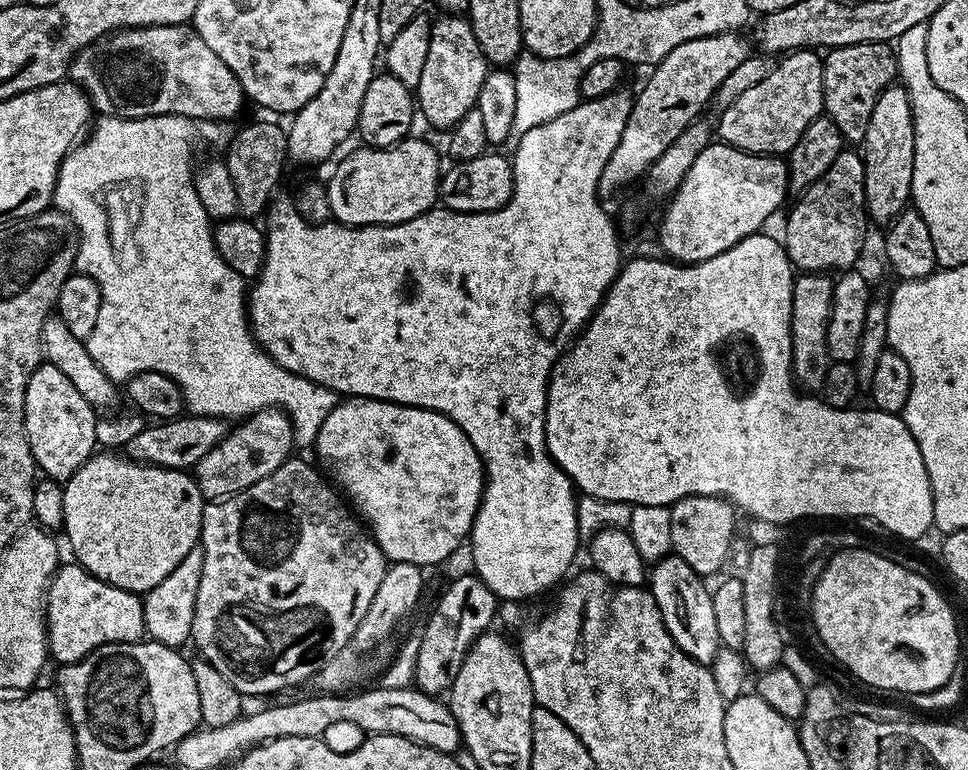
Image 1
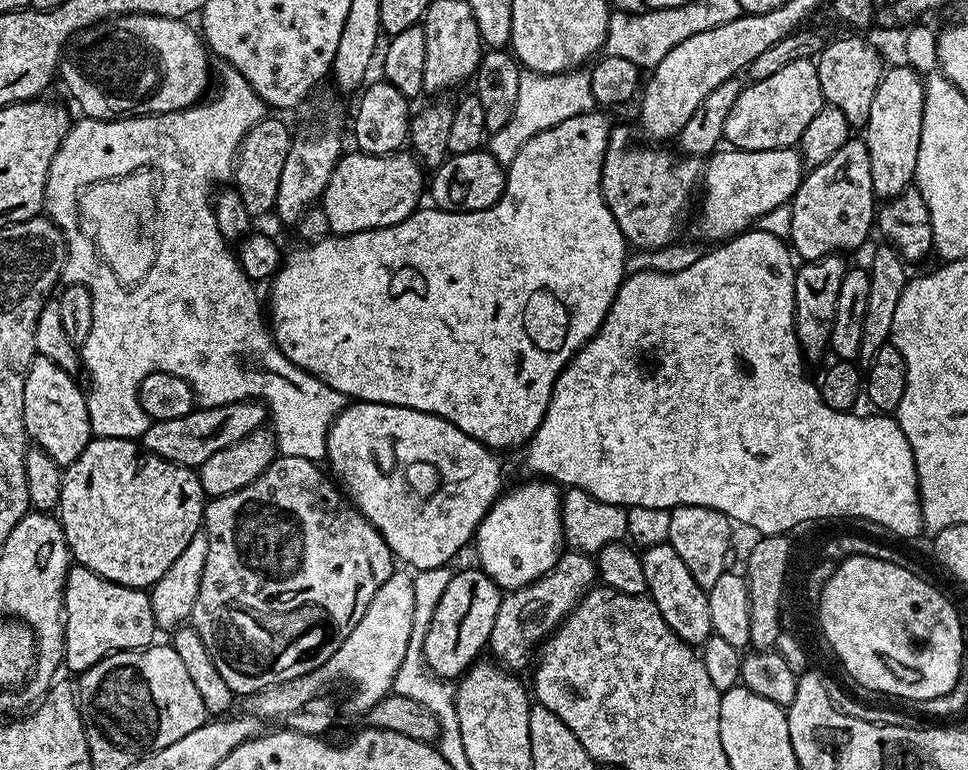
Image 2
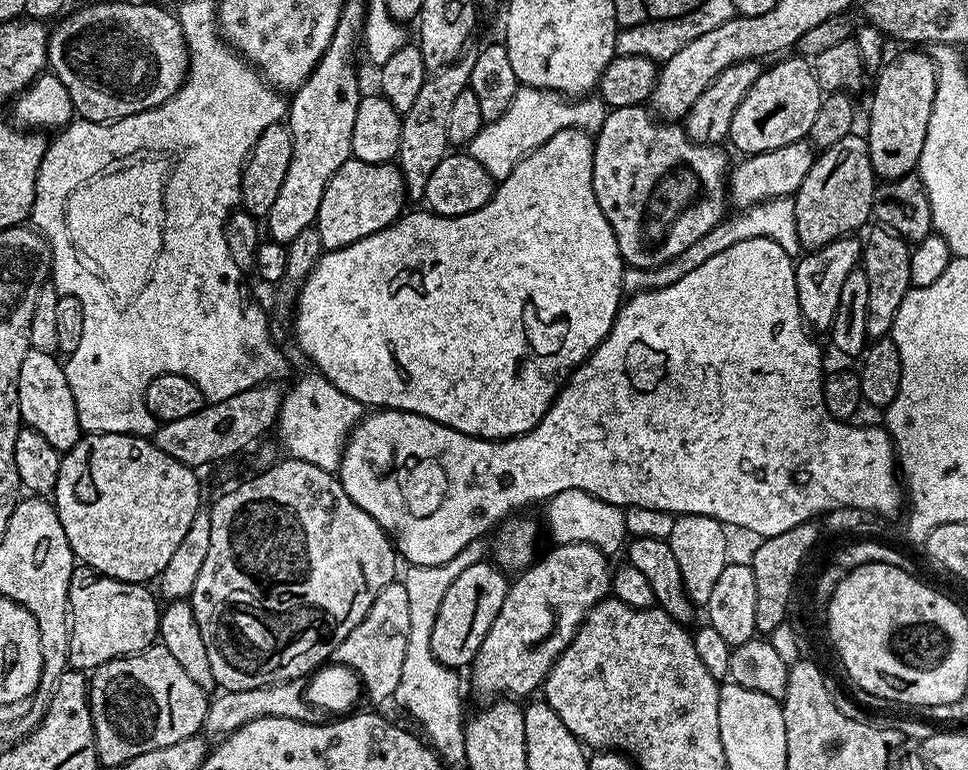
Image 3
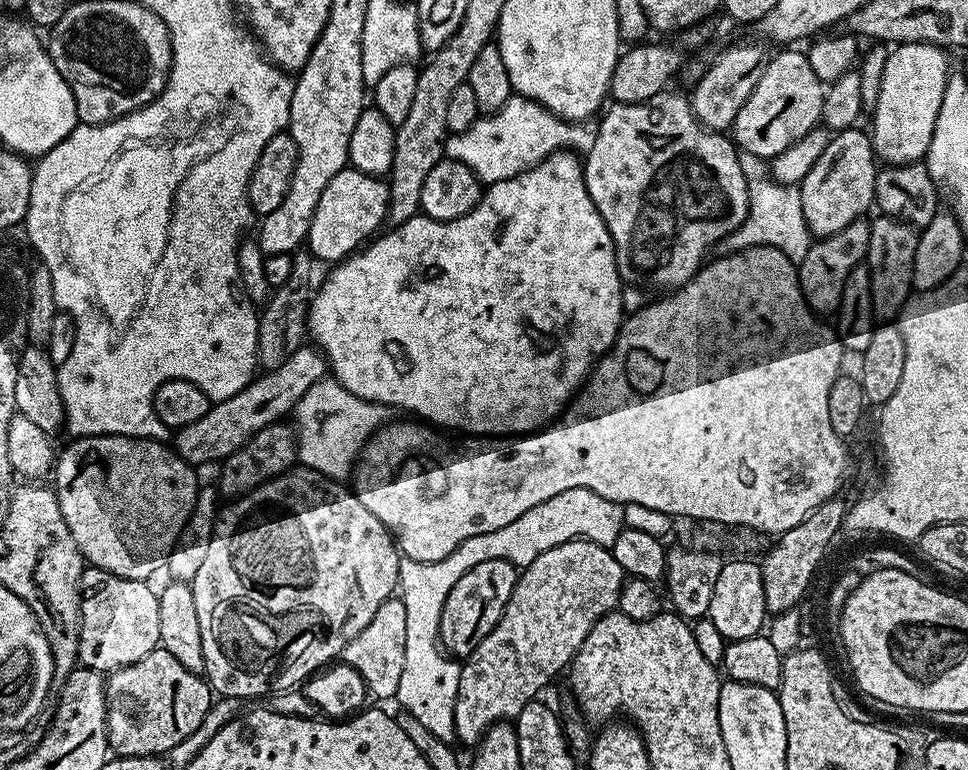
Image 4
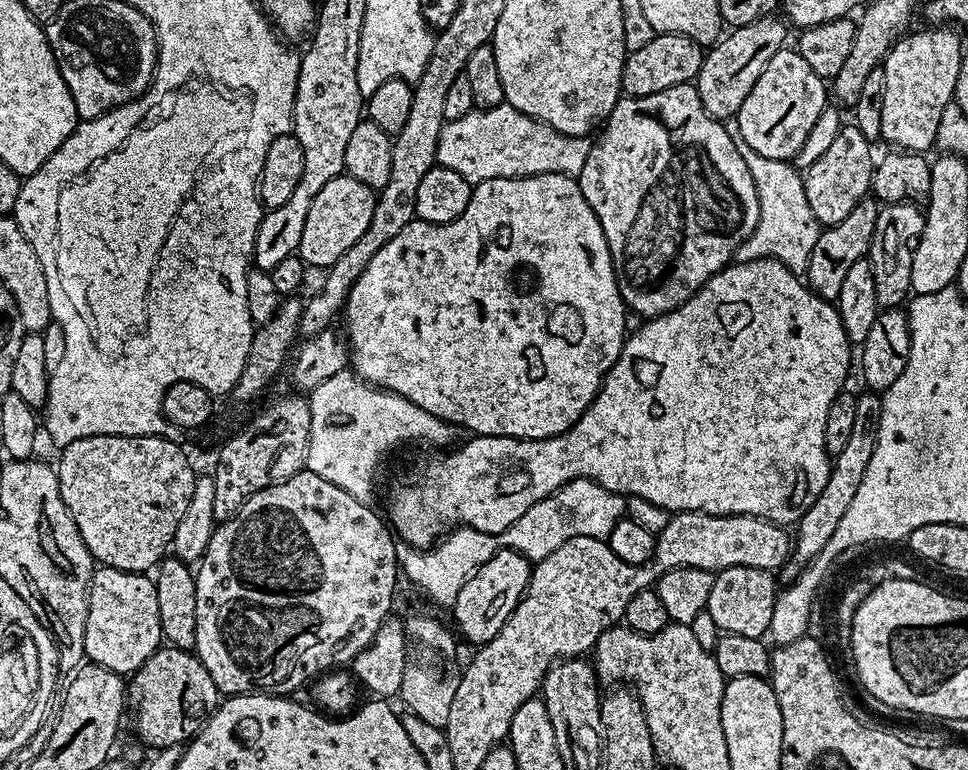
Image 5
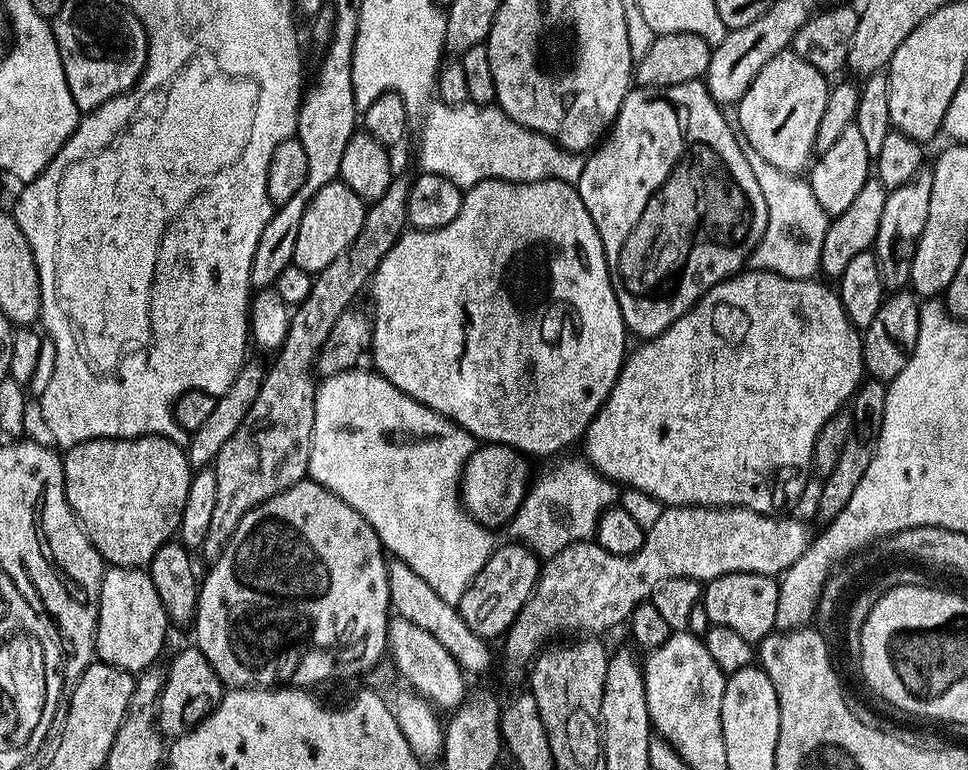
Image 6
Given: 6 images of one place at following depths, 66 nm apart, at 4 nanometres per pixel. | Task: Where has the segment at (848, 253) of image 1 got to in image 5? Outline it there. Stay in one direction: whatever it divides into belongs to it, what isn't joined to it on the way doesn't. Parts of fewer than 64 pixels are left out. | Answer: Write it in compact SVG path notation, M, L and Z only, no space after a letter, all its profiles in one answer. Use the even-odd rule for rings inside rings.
M854 126L841 127L838 138L804 173L806 186L806 202L810 202L810 210L814 210L814 218L820 225L827 226L842 222L860 200L869 195L872 186L872 169L874 167L873 145L862 138L862 130Z

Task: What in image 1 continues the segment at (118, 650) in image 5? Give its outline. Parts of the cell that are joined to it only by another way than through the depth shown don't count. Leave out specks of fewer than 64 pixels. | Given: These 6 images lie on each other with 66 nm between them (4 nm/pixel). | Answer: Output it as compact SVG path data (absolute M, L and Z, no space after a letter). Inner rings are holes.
M75 562L61 563L48 586L46 597L48 638L55 659L57 656L61 665L73 664L104 644L135 644L145 639L143 604L143 599L137 593L127 592L118 586L107 584L105 580L91 576L86 569Z

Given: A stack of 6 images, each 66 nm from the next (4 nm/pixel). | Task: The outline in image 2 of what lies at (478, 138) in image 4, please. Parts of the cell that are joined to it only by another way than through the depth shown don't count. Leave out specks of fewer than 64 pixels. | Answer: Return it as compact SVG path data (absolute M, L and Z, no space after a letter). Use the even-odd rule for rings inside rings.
M527 70L520 73L520 85L518 86L518 102L514 106L514 114L502 130L491 133L487 141L487 151L492 153L494 159L502 165L514 162L518 150L534 134L542 130L550 130L550 126L558 126L558 122L566 122L566 118L574 118L583 112L593 111L596 99L590 90L590 78L584 70L560 72L556 76L544 76L540 72Z

